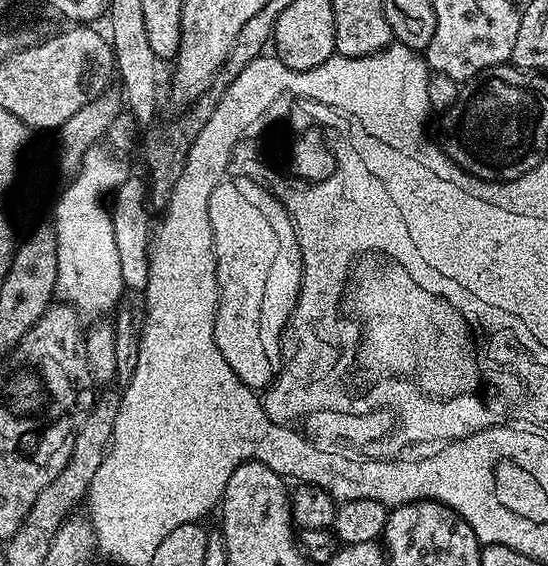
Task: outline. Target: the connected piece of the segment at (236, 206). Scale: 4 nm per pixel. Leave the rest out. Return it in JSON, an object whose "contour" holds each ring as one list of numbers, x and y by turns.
{"contour":[[242,178,222,180,208,198,214,257,218,275,218,309,214,341,224,360,244,386,265,390,274,383,282,365,282,334,258,334,256,318,268,290,290,290,297,302,302,285,302,260,294,224,286,207,266,191,266,198,244,198]]}

